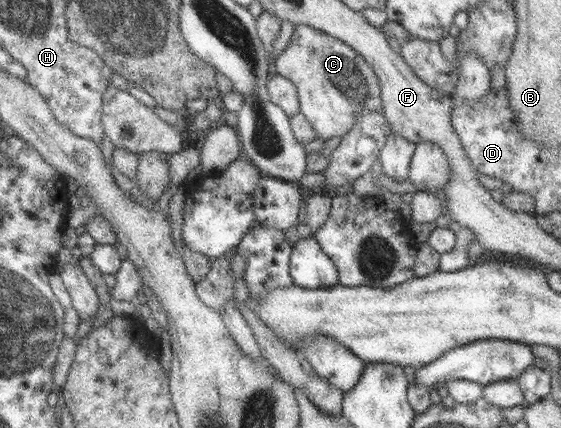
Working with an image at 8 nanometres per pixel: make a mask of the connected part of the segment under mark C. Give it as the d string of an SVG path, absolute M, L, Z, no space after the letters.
M310 25L294 26L287 47L273 59L273 70L297 85L301 112L311 121L318 140L344 138L360 113L383 111L382 84L366 58L341 39Z

